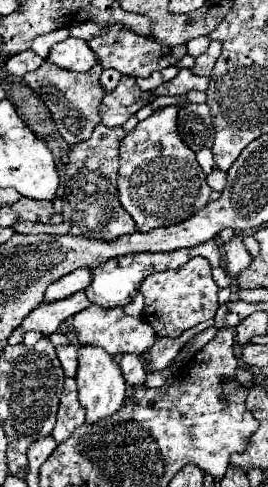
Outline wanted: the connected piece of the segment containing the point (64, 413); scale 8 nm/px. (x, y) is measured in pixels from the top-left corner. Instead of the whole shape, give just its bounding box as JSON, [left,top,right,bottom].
[51,379,85,443]

